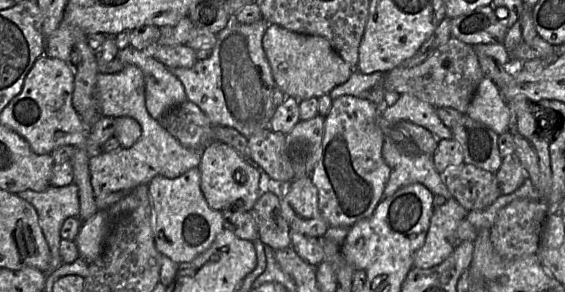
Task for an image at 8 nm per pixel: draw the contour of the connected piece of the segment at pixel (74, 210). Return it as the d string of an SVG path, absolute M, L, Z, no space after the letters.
M75 183L63 187L50 185L42 192L28 189L17 195L35 208L51 254L50 272L58 269L64 264L59 252L60 229L67 218L79 216L78 186Z

